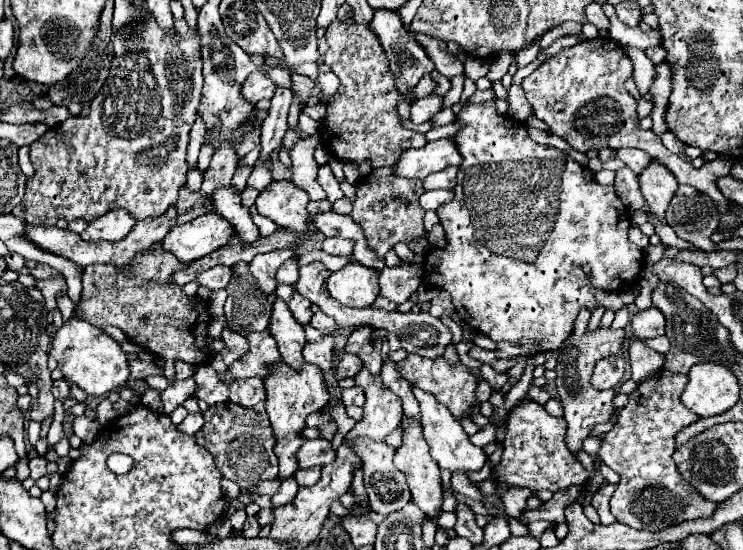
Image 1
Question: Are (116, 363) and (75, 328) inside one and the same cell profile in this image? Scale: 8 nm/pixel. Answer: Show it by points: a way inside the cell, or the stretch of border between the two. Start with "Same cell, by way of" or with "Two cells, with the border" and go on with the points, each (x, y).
Same cell, by way of (97, 347)

